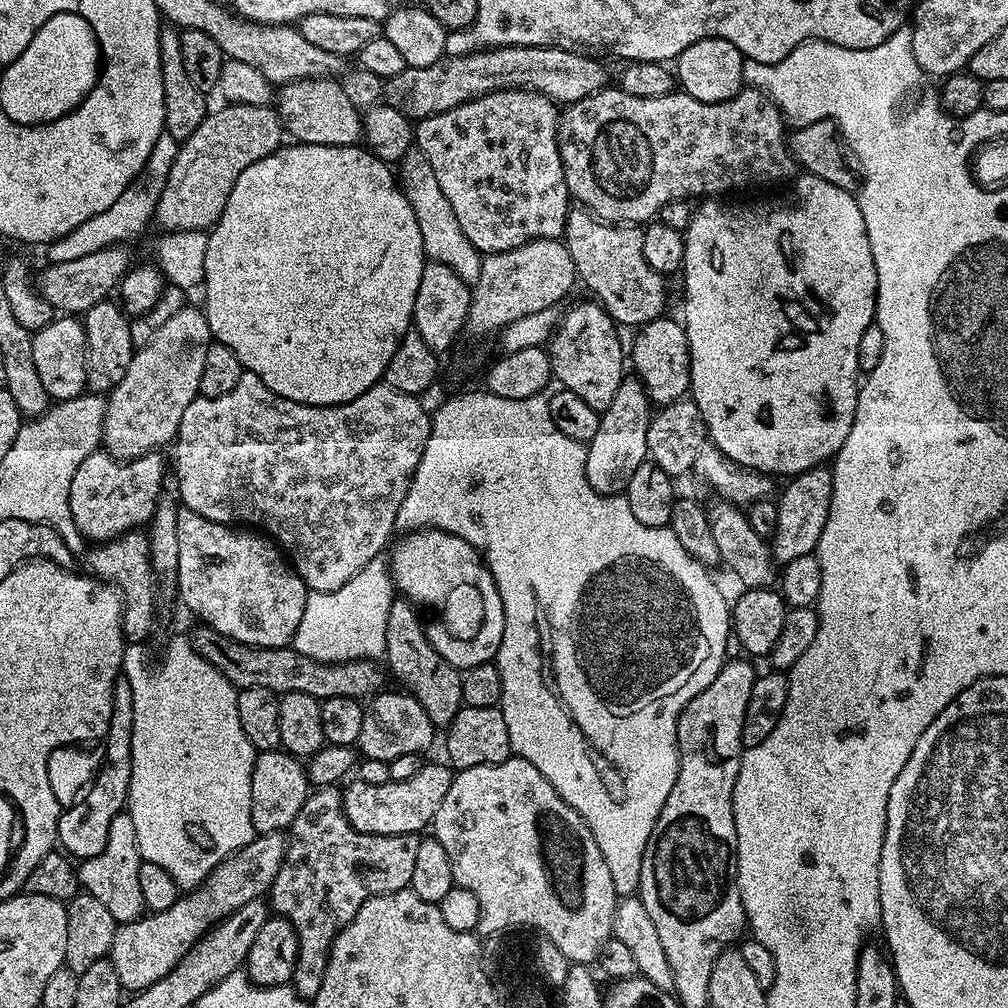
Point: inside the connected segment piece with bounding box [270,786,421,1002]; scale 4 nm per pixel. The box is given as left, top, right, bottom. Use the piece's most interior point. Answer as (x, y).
(329, 869)

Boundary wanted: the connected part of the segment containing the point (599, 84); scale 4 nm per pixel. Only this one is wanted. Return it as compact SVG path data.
M542 46L489 48L468 56L445 55L430 66L406 67L402 74L394 74L394 78L384 81L382 100L413 122L506 88L529 88L555 100L557 105L567 106L609 87L608 72L596 60L599 59L583 52Z

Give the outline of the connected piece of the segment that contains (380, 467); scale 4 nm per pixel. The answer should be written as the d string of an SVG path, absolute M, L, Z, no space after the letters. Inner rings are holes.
M246 370L242 378L238 378L238 386L230 390L230 394L222 394L218 398L199 395L194 402L190 402L190 406L186 406L186 414L182 414L182 422L178 426L174 441L177 488L175 491L178 493L179 503L195 514L214 522L231 526L251 526L267 534L286 553L292 568L308 589L314 592L338 590L346 586L346 582L350 582L350 578L354 578L354 574L358 574L358 570L366 567L375 556L381 555L385 551L383 548L387 549L393 539L392 532L397 531L398 506L402 506L402 498L406 498L406 492L410 490L410 484L418 470L418 462L426 450L426 438L432 425L429 409L424 409L420 402L417 397L402 390L394 390L383 382L375 384L373 388L366 390L366 394L358 394L358 398L345 404L314 406L290 402L290 398L274 394L274 390L270 390L270 386L266 386L266 382L258 378L258 374Z

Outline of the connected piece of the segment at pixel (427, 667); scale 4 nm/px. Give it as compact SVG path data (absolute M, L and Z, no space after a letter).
M393 599L390 618L386 618L386 650L383 659L388 660L387 671L392 671L405 684L401 685L420 703L422 710L426 710L430 722L437 729L447 729L464 704L461 673L450 662L446 662L438 650L434 650L425 621L411 600Z

